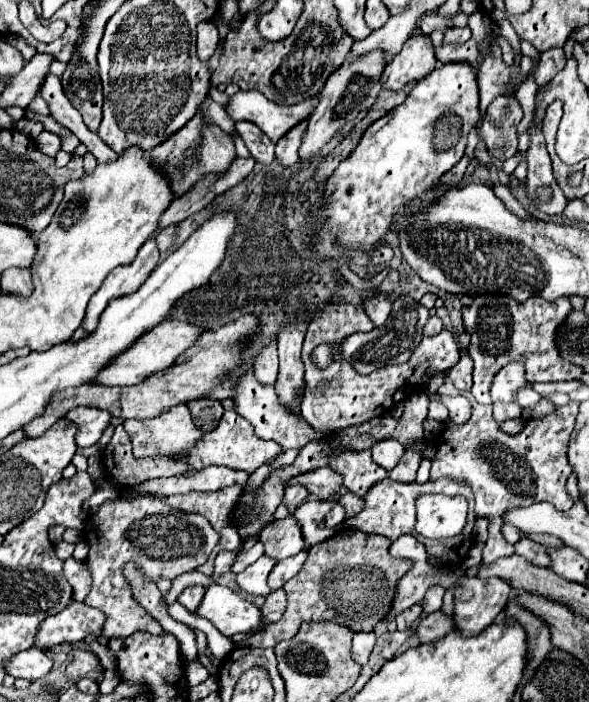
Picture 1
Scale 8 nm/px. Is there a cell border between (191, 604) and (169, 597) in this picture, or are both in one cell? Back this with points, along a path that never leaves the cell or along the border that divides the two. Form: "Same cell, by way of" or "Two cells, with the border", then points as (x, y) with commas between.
Two cells, with the border (177, 601), (179, 595), (187, 587), (191, 587), (191, 585), (202, 585), (206, 589)

